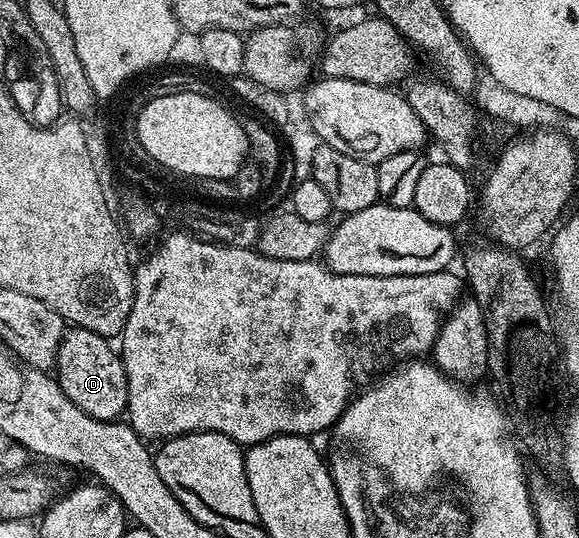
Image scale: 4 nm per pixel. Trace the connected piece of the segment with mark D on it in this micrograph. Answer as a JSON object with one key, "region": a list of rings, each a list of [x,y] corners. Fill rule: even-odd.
{"region":[[[66,328],[59,343],[55,376],[61,390],[89,417],[96,421],[115,421],[126,412],[127,375],[118,350],[111,346],[110,338],[100,337],[95,331]]]}

